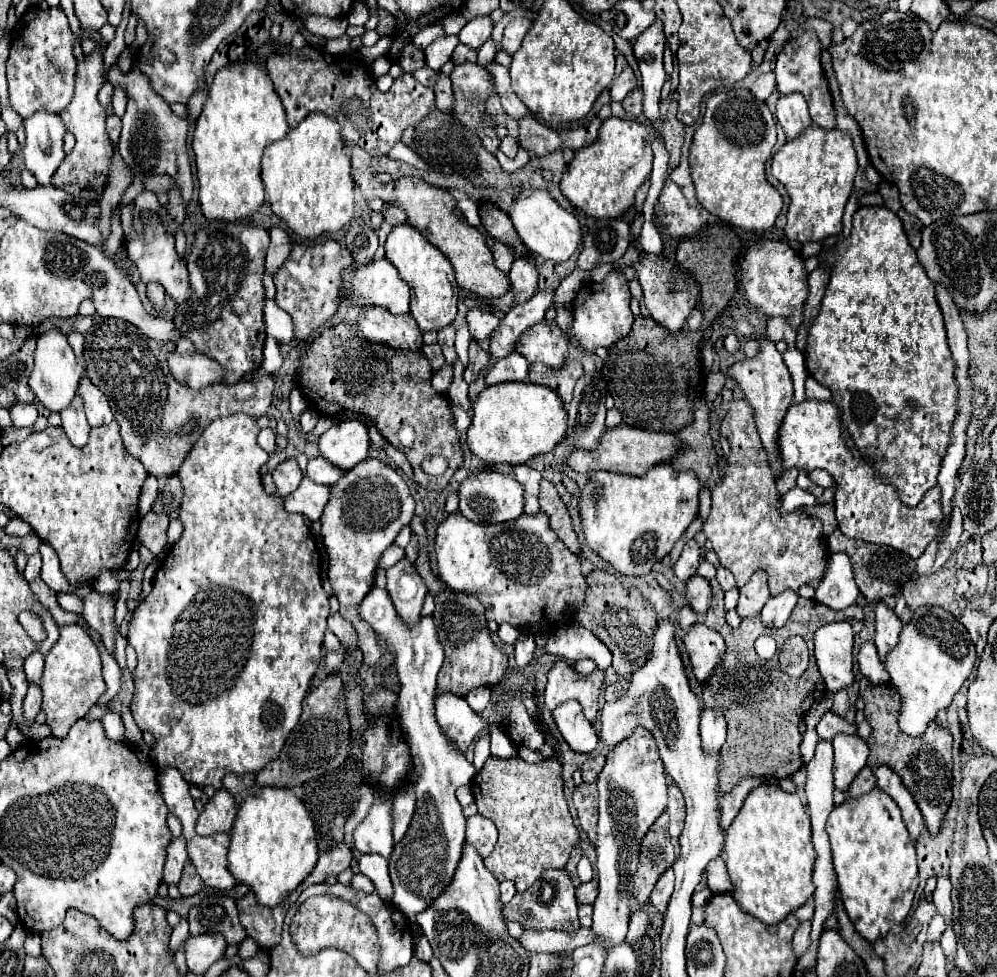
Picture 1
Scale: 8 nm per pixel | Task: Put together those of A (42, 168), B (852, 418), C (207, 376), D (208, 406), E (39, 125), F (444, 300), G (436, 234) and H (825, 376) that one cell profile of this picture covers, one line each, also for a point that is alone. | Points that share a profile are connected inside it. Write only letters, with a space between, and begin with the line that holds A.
A E
B H
C
D
F
G

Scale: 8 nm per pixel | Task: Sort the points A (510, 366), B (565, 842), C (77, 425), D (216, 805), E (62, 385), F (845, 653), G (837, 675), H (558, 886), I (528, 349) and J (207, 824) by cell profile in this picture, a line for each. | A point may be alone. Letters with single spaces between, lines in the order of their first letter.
A
B
C
D J
E
F G
H
I

